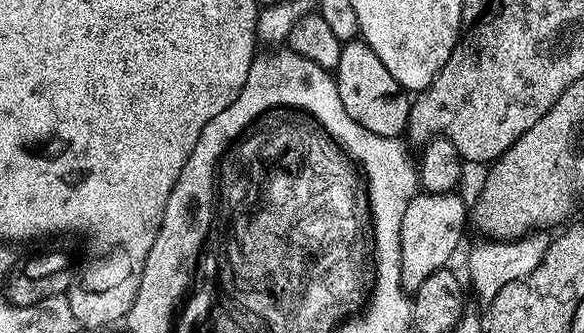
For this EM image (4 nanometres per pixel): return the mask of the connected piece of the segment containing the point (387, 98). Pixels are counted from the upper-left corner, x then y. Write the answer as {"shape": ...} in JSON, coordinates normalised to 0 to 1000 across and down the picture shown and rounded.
{"shape":[[[606,120],[586,135],[574,231],[580,300],[587,300],[587,324],[594,324],[594,348],[601,348],[608,372],[622,372],[628,396],[642,396],[642,408],[658,414],[687,414],[695,399],[700,375],[702,285],[670,228],[661,195],[649,180],[649,168],[630,129]]]}

